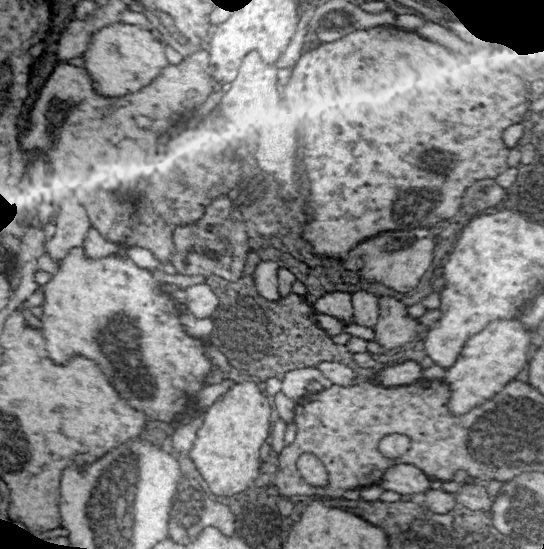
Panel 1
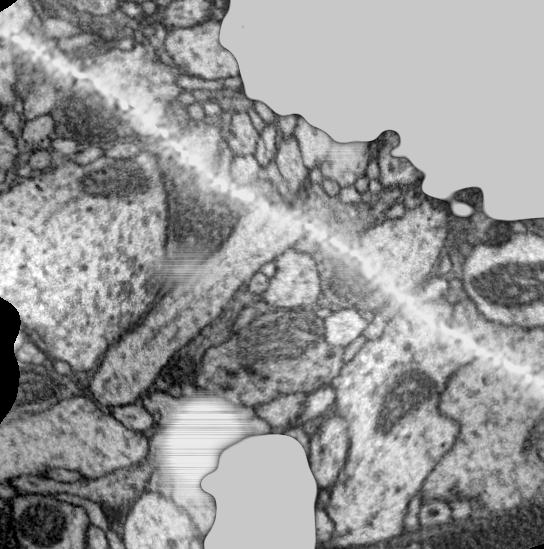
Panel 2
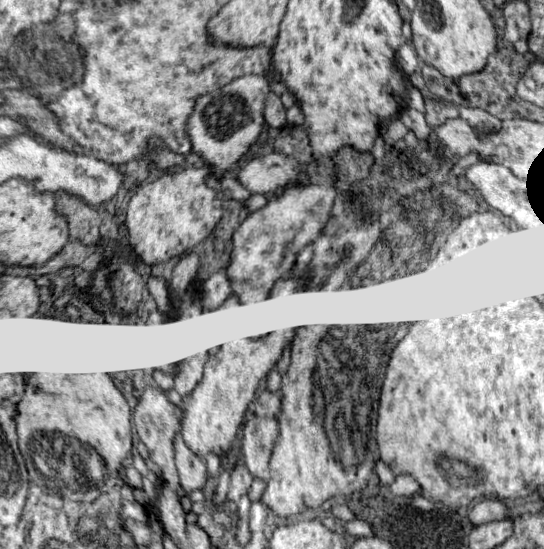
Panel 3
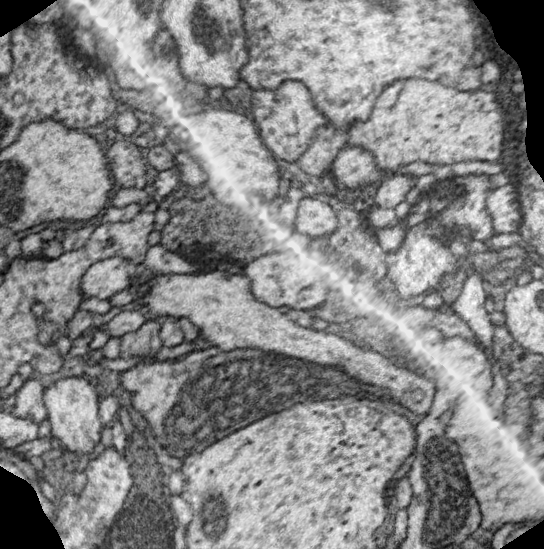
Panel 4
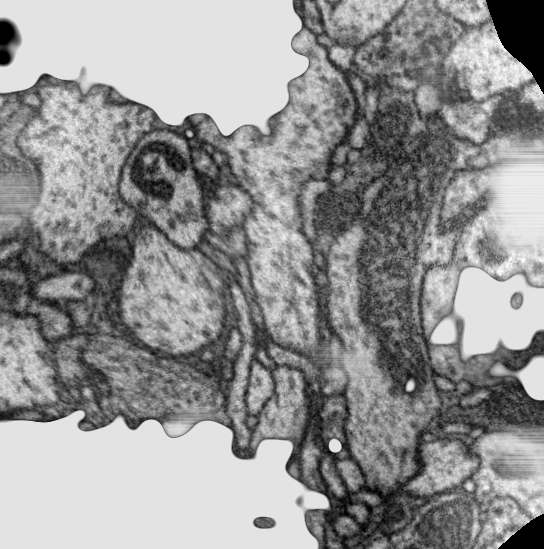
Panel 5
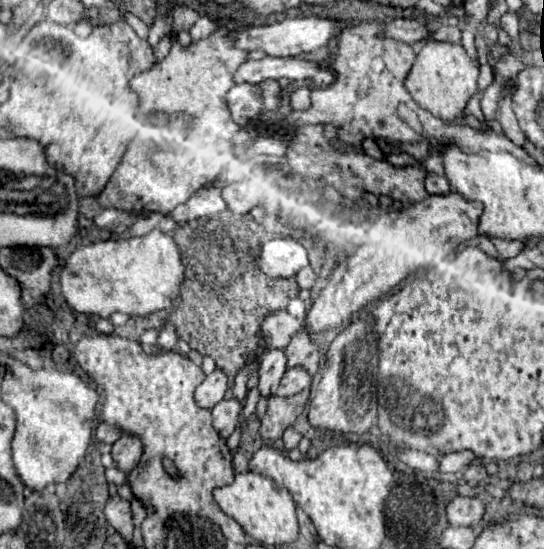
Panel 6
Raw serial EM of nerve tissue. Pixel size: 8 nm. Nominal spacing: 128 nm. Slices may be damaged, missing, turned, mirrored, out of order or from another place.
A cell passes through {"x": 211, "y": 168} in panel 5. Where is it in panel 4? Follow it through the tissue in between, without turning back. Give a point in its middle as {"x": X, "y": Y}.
{"x": 393, "y": 191}

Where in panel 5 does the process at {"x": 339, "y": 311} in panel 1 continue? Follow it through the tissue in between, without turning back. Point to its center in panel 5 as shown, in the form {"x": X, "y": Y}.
{"x": 332, "y": 477}

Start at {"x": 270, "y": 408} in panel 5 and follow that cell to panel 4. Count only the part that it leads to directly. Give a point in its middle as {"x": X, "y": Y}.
{"x": 221, "y": 307}

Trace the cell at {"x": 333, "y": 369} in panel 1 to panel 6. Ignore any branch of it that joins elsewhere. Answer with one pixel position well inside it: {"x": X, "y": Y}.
{"x": 213, "y": 391}

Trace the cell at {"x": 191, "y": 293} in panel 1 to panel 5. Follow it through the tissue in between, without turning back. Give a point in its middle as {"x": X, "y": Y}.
{"x": 231, "y": 201}

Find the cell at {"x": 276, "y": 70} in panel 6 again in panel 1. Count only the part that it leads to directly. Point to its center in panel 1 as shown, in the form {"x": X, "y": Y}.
{"x": 72, "y": 225}

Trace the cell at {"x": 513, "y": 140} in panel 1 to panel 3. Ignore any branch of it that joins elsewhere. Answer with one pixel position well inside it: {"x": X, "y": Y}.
{"x": 404, "y": 487}

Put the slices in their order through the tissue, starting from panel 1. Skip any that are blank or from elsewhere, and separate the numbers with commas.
1, 6, 2, 4, 3, 5

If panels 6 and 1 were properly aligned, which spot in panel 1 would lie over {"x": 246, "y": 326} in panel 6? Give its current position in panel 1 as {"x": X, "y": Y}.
{"x": 308, "y": 338}

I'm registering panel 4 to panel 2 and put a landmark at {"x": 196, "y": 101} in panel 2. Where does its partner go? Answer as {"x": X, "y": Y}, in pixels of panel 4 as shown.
{"x": 121, "y": 400}

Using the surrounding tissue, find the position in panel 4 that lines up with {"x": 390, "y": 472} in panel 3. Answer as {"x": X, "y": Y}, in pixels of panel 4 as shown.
{"x": 180, "y": 481}

